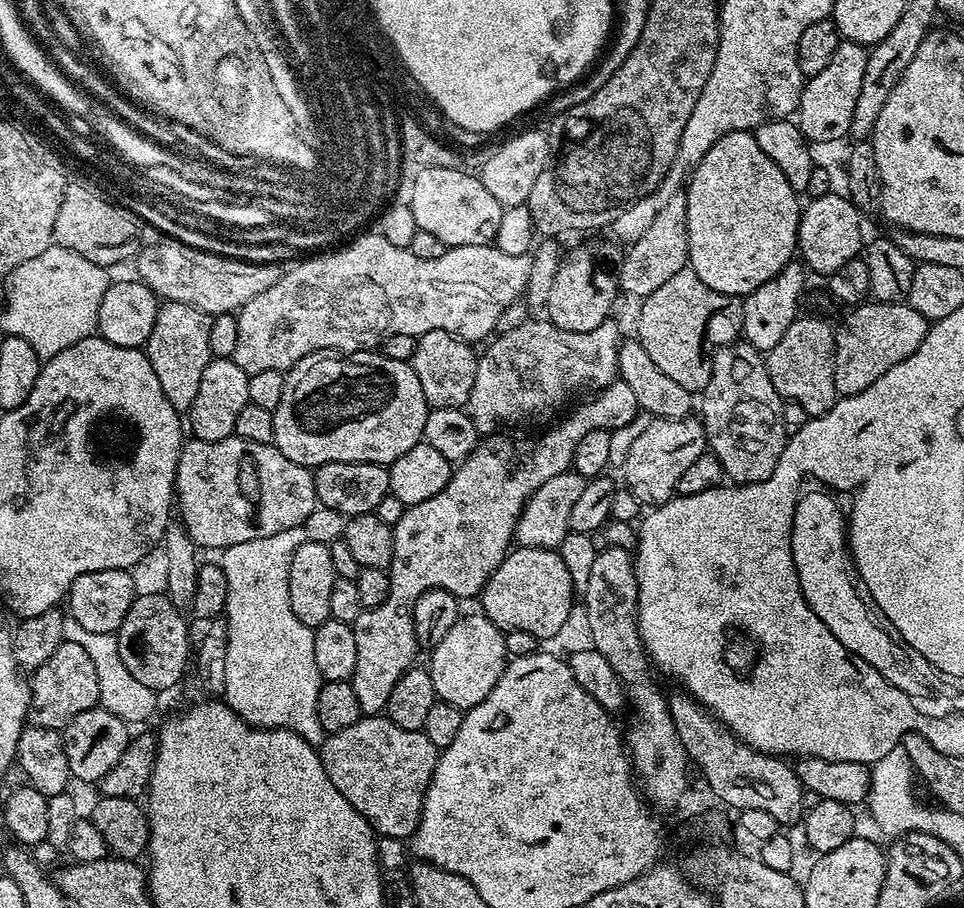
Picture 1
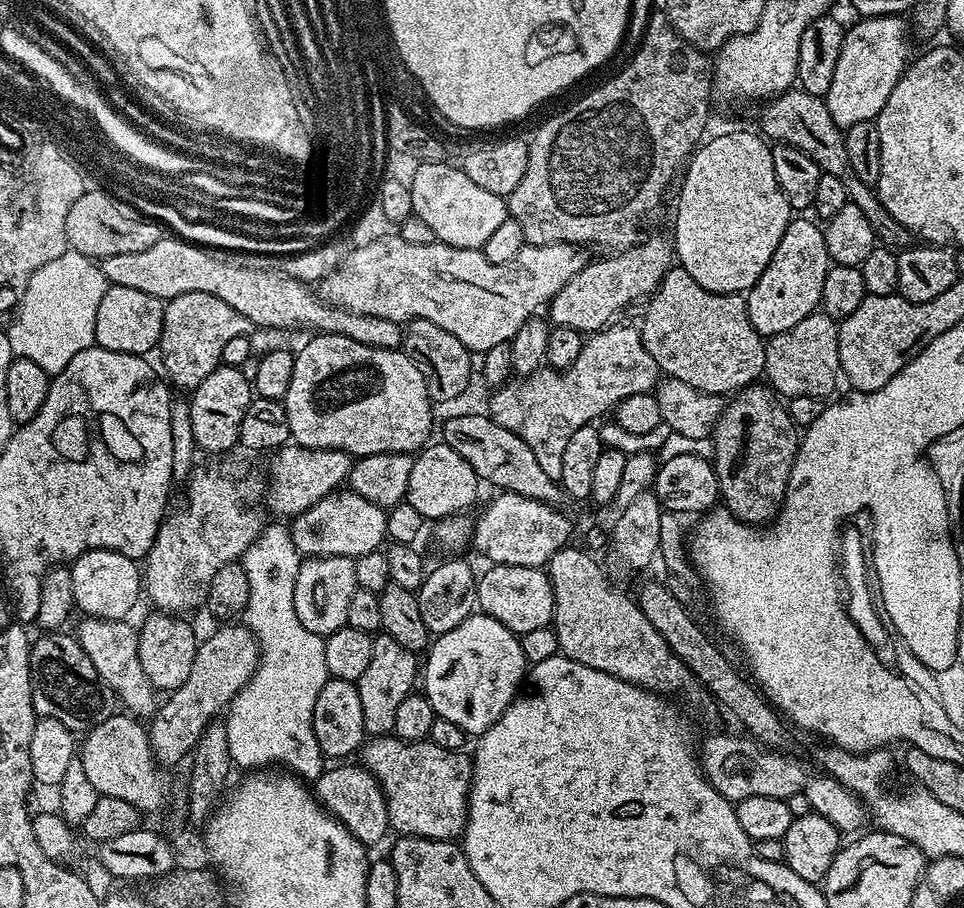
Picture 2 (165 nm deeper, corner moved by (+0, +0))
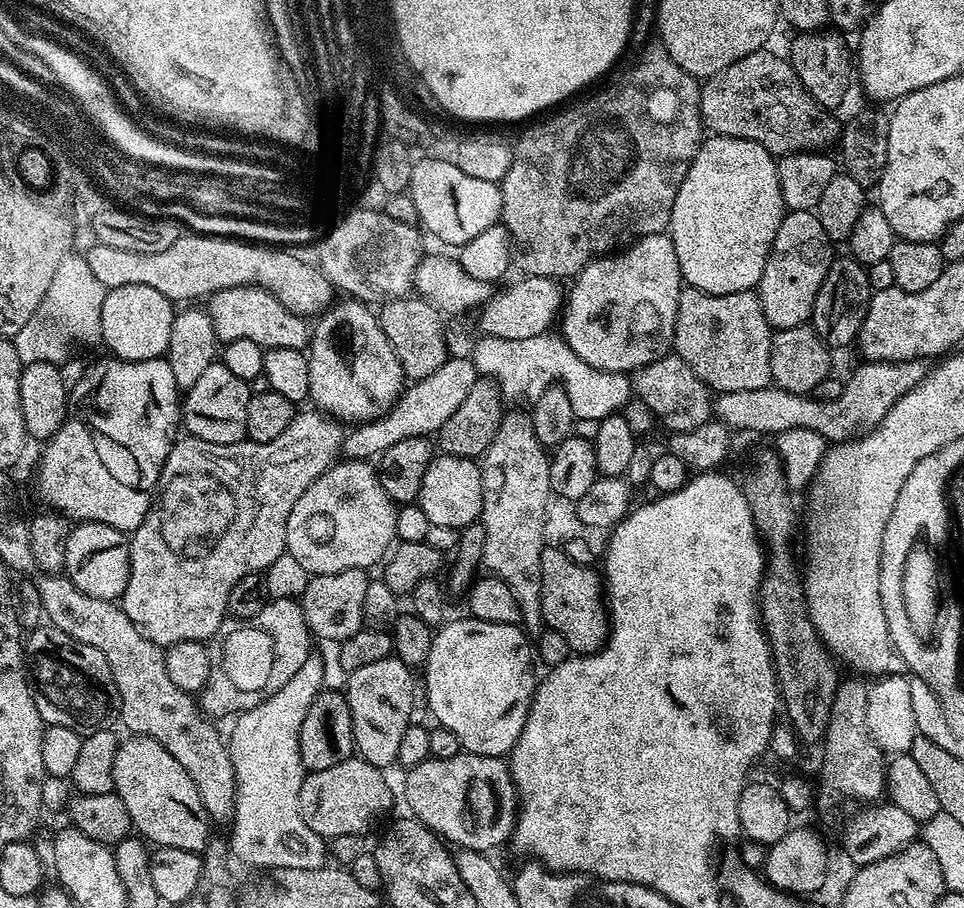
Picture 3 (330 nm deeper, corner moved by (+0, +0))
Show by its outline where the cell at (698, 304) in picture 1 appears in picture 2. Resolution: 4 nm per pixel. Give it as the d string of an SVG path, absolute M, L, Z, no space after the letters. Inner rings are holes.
M673 266L647 304L644 321L638 324L640 337L665 377L686 382L694 390L727 397L764 376L766 340L754 330L743 295L706 290L684 268Z

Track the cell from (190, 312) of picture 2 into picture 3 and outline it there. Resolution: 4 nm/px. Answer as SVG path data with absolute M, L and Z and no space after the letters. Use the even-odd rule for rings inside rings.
M254 284L212 293L206 304L206 311L212 319L217 341L220 342L250 338L250 342L258 342L258 346L262 346L265 350L270 348L304 350L310 343L309 321L282 306L282 302L274 298L274 294Z

